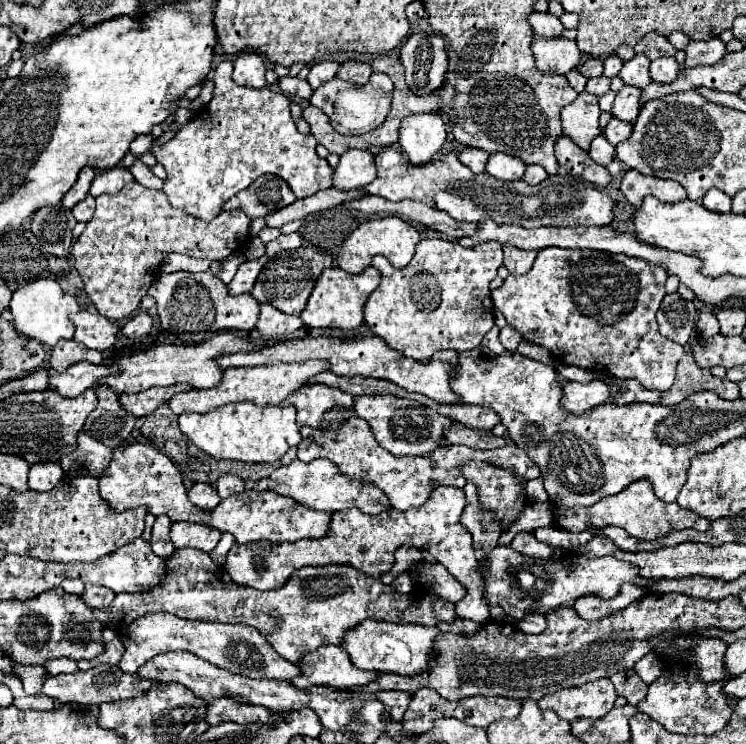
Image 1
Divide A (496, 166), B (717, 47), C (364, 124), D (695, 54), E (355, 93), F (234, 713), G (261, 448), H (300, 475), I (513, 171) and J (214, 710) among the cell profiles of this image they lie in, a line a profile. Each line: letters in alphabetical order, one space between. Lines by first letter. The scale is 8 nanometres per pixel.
A I
B D
C E
F J
G
H

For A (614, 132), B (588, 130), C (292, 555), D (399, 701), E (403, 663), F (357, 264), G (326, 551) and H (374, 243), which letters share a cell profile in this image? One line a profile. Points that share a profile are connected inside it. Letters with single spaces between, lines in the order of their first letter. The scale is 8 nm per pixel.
A
B
C G
D
E
F H

